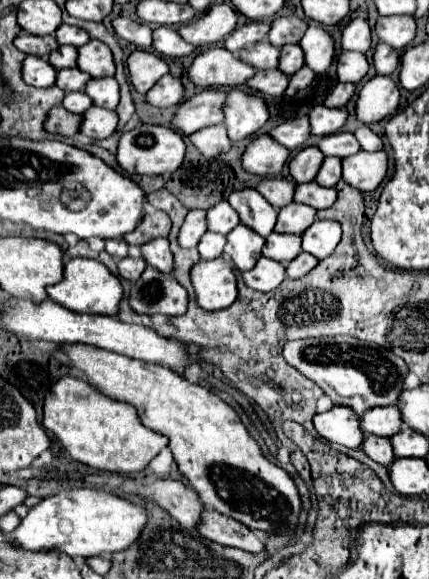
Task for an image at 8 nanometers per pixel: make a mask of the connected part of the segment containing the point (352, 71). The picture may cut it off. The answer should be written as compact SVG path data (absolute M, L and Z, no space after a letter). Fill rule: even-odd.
M345 51L337 57L337 79L343 83L359 83L369 69L363 53Z

